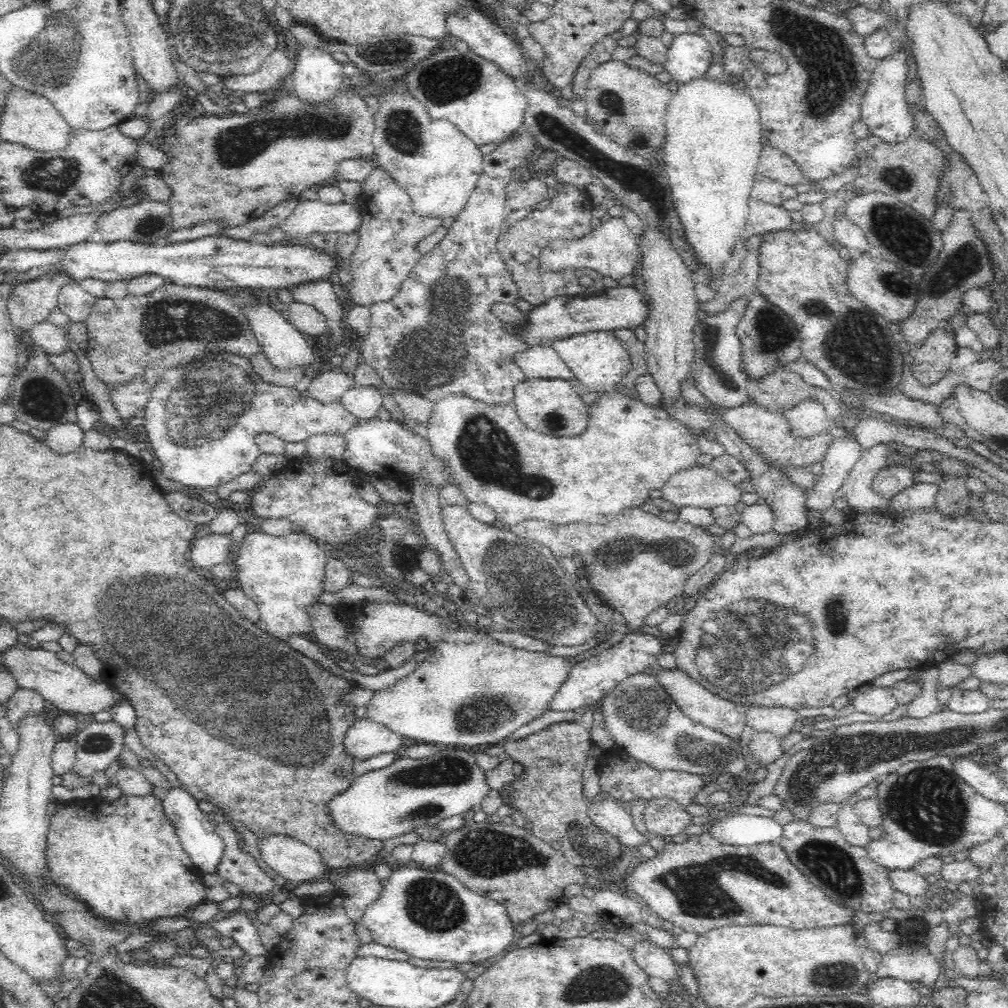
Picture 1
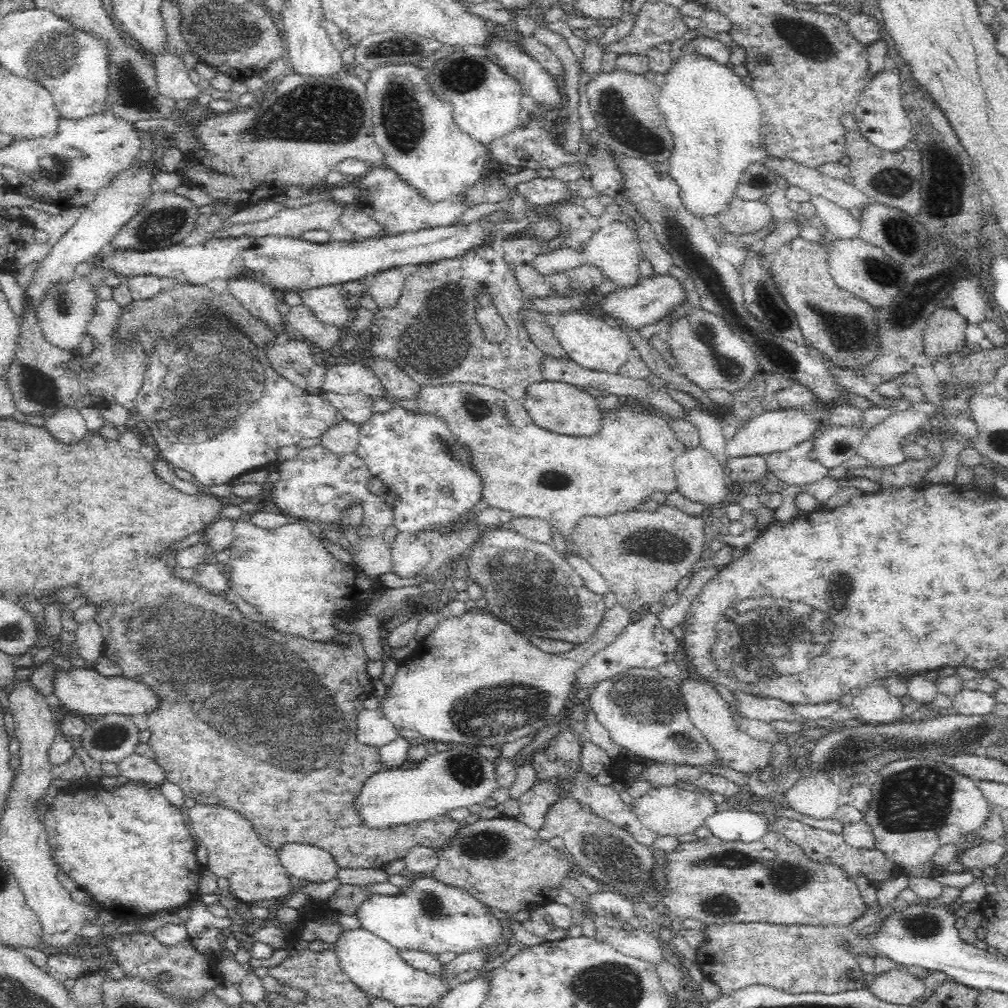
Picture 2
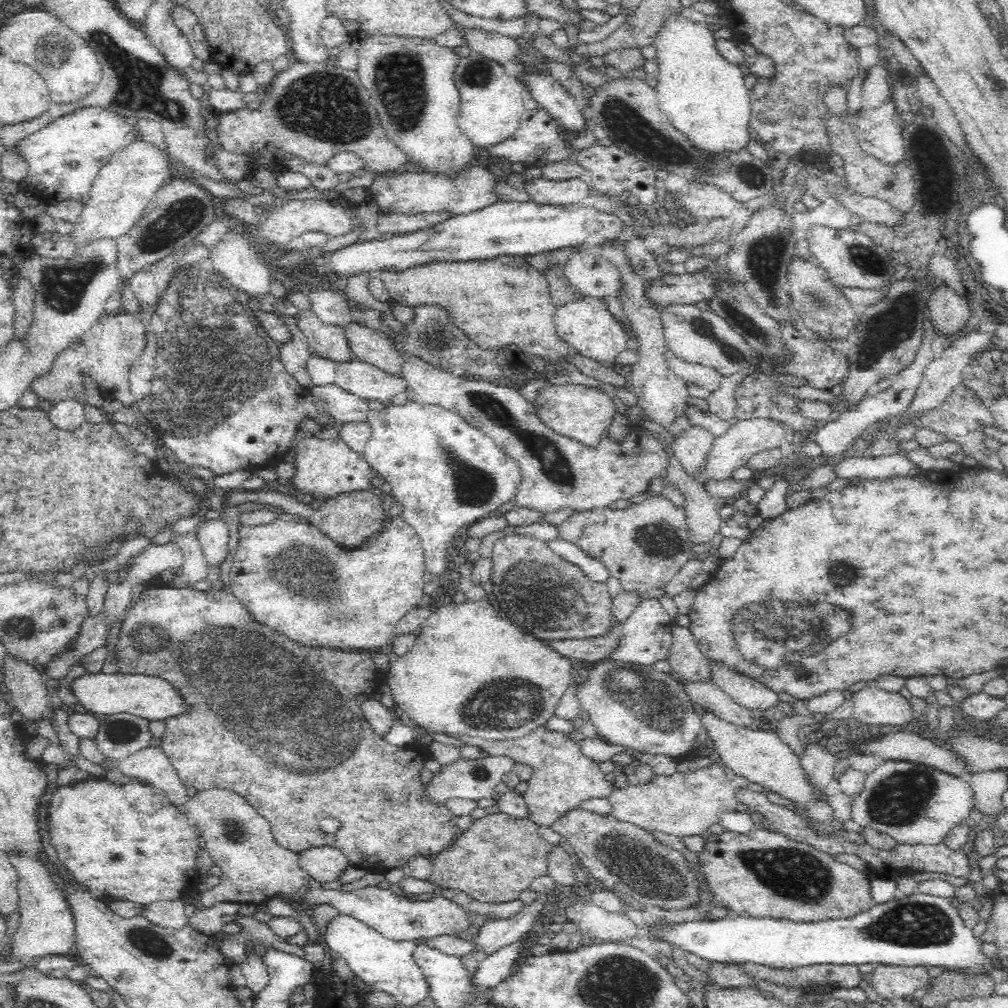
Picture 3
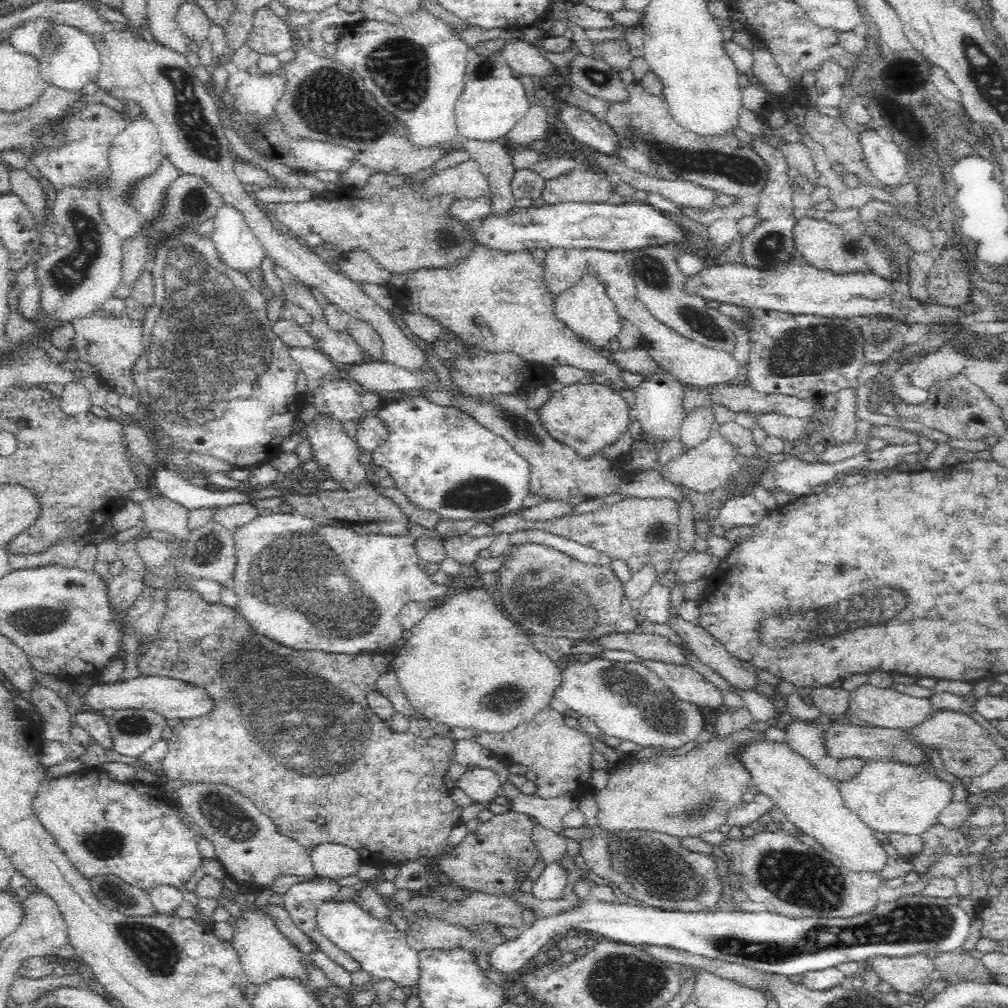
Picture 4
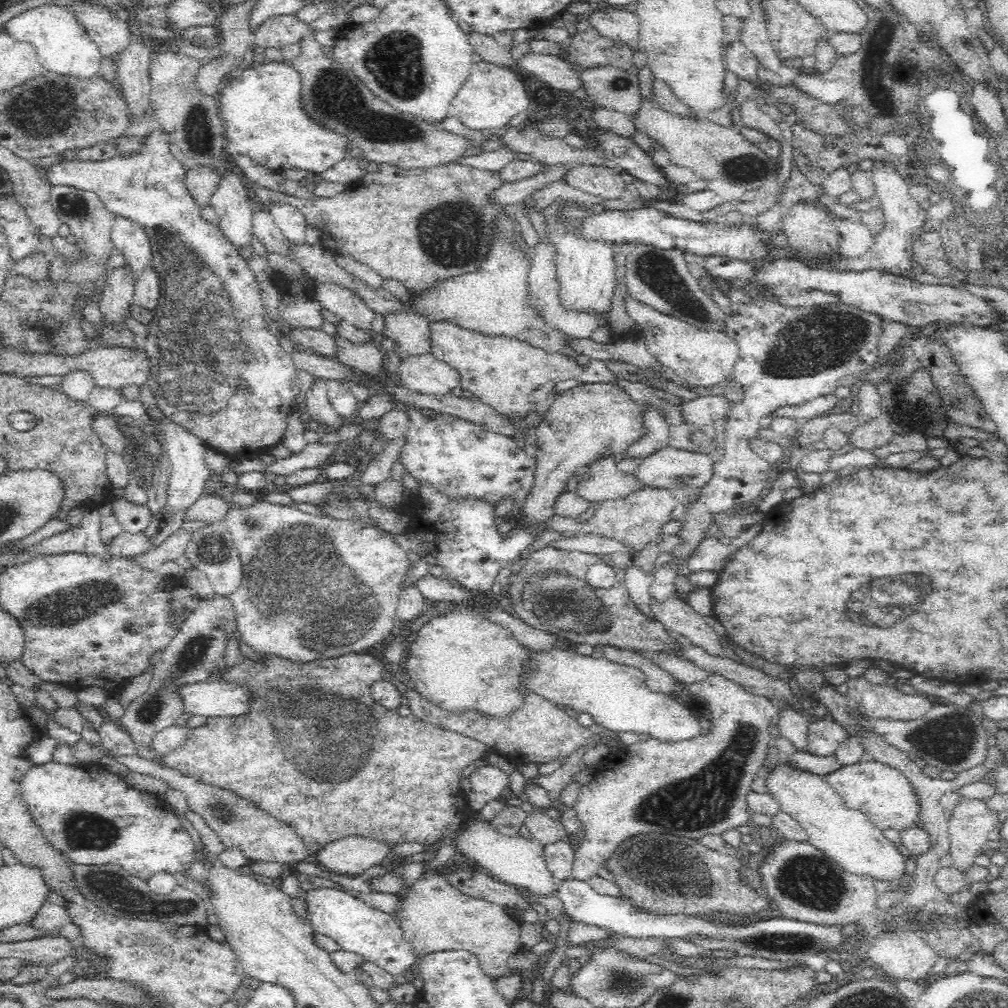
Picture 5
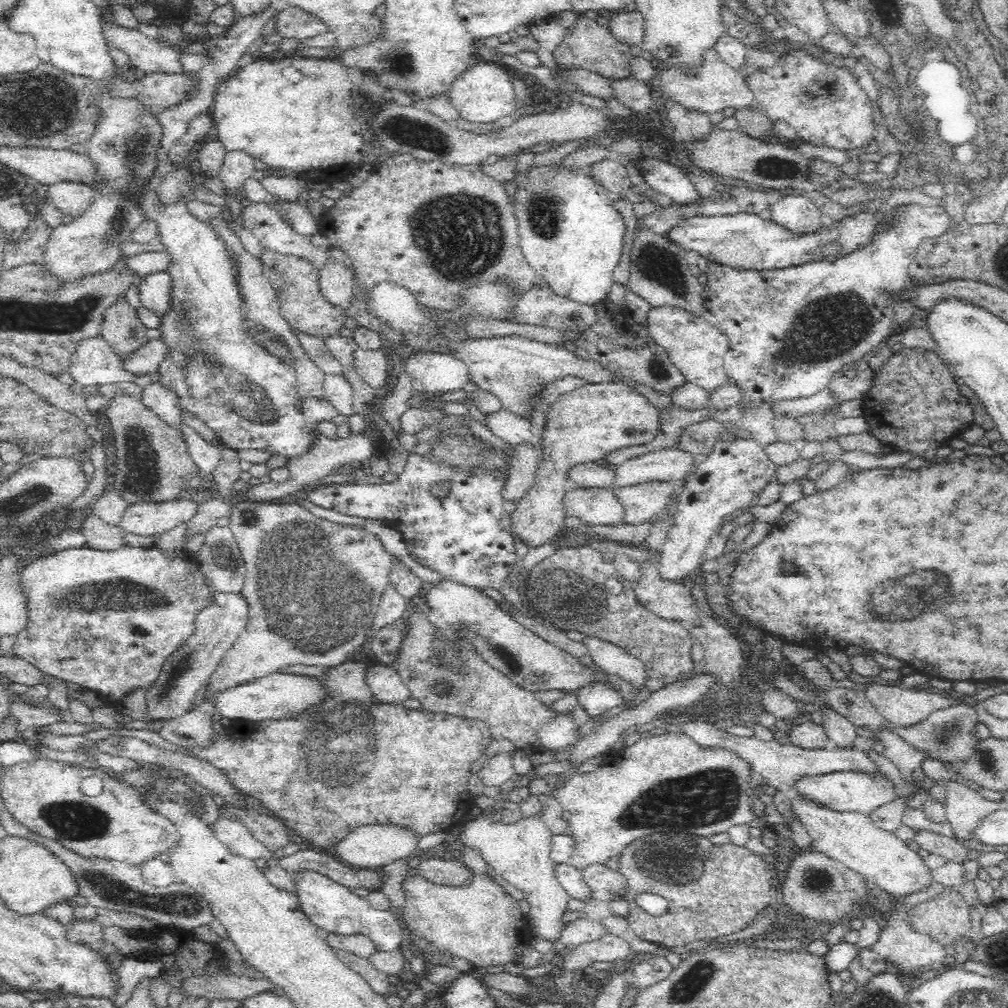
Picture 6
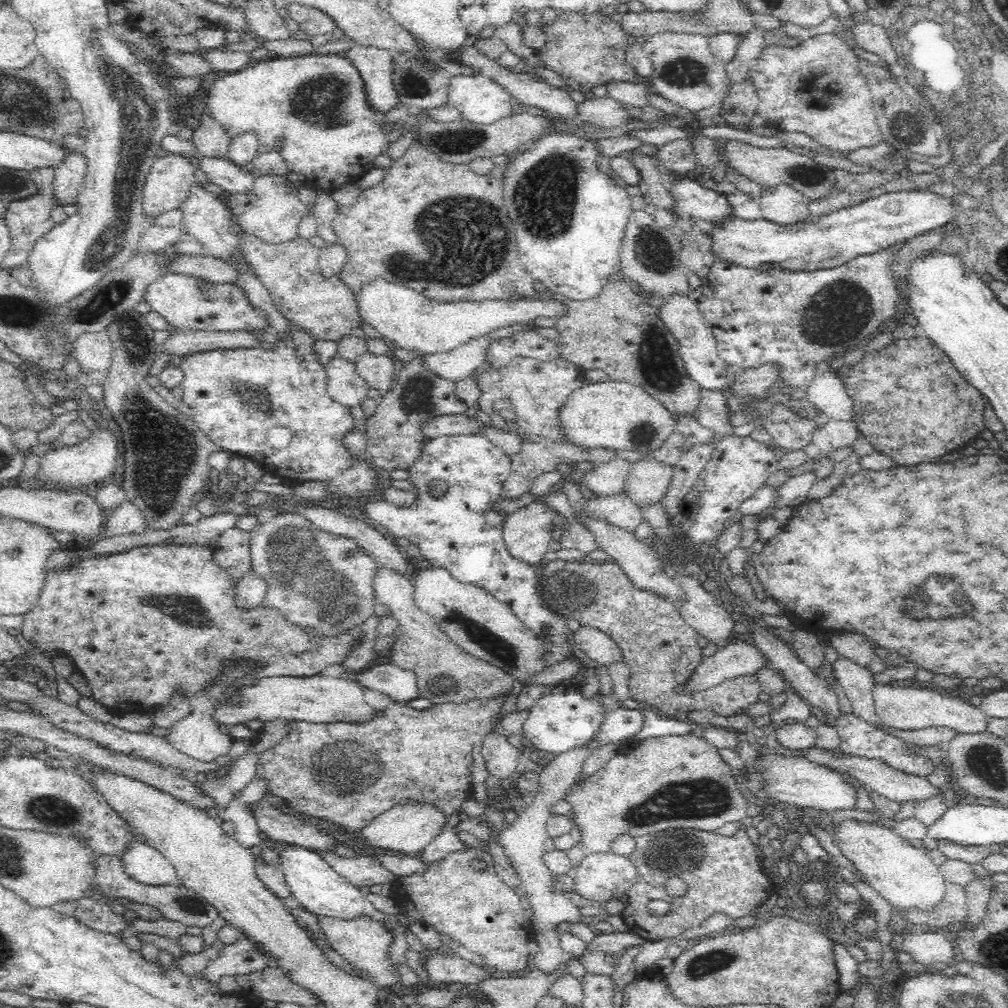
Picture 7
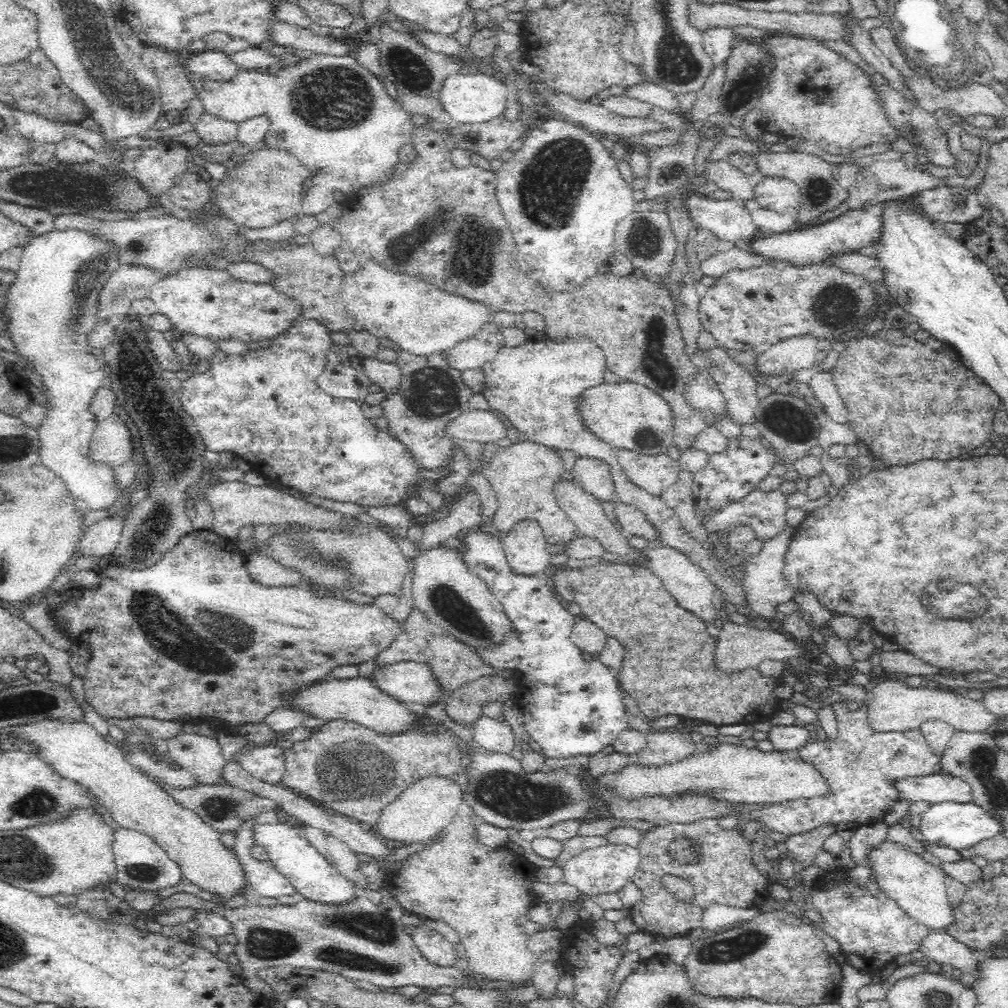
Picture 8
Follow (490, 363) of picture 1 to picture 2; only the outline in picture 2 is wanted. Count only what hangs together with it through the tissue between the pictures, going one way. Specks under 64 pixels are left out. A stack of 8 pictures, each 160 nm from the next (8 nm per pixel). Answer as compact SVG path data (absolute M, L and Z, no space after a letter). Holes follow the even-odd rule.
M482 246L479 250L472 250L472 252L468 252L468 254L466 254L466 256L462 256L462 258L454 258L454 260L440 260L432 263L431 265L424 264L418 268L411 268L406 271L406 273L408 274L408 278L406 278L404 282L396 308L382 308L378 309L378 311L374 313L374 320L372 320L370 328L366 331L368 338L366 348L370 351L370 353L392 359L392 361L400 365L400 368L406 371L406 373L408 373L408 375L410 375L410 377L412 377L418 385L444 384L448 381L464 381L464 383L479 384L500 389L501 391L507 392L508 395L517 401L522 401L524 399L524 396L526 396L526 390L528 390L528 387L532 386L532 383L544 381L542 366L544 366L544 356L546 354L544 354L542 349L538 348L538 346L529 340L528 333L526 332L525 326L520 319L520 314L518 313L518 310L524 308L524 304L526 304L526 297L524 296L520 285L518 285L516 278L514 278L514 273L508 269L508 264L503 261L503 255L500 250L495 247L490 248L490 246ZM480 289L486 289L486 291L490 291L490 293L494 295L494 305L498 307L498 313L500 313L502 319L506 321L508 336L506 340L503 340L502 342L496 344L486 342L484 337L481 335L480 327L477 326L476 319L473 318L473 314L475 313L475 302L473 302L473 300L475 299L475 292Z

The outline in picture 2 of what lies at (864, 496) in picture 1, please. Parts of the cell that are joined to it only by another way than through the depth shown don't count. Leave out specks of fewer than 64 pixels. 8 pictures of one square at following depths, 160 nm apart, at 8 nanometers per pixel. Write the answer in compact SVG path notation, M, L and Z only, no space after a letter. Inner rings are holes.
M924 395L924 400L914 402L914 404L911 403L910 408L906 408L902 412L894 411L883 422L880 422L868 431L868 434L863 438L858 447L857 454L864 456L874 468L888 468L888 466L902 464L905 460L905 455L899 445L900 440L912 432L923 430L927 419L934 414L935 410L934 402L930 402L928 396Z

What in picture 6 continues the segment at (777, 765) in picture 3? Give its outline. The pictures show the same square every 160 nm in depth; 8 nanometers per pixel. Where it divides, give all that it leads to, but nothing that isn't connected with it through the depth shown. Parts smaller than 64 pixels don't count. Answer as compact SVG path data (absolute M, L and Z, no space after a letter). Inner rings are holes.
M799 796L792 799L790 810L812 837L811 846L814 850L844 863L884 892L905 898L932 886L932 870L924 864L920 854L908 848L895 833L877 827L870 816L860 812L826 810L813 802L802 800Z

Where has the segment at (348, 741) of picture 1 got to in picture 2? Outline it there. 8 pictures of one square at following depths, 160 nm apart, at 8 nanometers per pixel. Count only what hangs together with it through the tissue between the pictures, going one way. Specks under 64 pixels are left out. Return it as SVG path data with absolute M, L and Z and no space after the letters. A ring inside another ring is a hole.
M364 708L357 716L356 735L363 744L381 748L398 737L398 728L388 720L382 709Z

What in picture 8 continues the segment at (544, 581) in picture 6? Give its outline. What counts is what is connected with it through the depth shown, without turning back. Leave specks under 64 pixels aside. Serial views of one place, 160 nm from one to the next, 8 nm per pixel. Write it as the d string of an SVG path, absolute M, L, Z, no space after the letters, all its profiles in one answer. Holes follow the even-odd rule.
M601 561L595 566L584 569L570 569L560 566L558 569L551 572L548 580L556 592L560 600L565 605L576 603L582 610L582 618L590 620L596 624L607 636L613 637L621 645L624 646L624 656L620 656L620 674L617 681L620 682L622 690L627 692L634 698L638 708L644 716L647 716L650 721L668 714L675 714L681 718L688 718L694 722L702 722L702 724L714 724L714 726L728 726L730 724L755 724L757 722L770 721L779 711L780 704L784 704L784 696L780 696L780 688L784 688L784 677L782 676L763 676L757 668L744 668L738 672L729 674L722 668L719 668L716 663L716 650L718 645L717 633L714 632L704 621L703 618L693 614L691 610L683 608L679 602L665 589L661 580L644 565L630 565L624 561L604 562Z

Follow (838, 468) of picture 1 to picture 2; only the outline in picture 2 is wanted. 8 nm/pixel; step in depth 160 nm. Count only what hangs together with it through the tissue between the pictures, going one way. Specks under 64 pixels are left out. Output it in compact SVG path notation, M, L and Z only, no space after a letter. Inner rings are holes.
M875 406L872 410L864 408L859 412L858 426L827 423L820 436L814 438L813 449L817 460L832 470L852 456L856 456L858 447L868 431L883 422L894 410L896 410L894 406Z

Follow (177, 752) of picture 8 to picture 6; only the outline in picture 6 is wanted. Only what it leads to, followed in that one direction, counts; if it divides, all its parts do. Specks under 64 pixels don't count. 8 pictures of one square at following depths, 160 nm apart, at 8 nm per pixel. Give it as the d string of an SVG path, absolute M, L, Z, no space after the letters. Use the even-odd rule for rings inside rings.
M242 502L234 506L228 520L245 564L245 580L241 591L250 604L249 620L246 629L236 638L232 648L223 654L215 672L206 680L202 702L181 717L156 726L164 740L185 749L208 749L217 744L217 733L212 728L212 716L216 714L216 694L269 676L283 667L299 664L334 668L348 662L350 654L360 644L364 644L382 593L389 585L388 573L393 555L386 551L376 536L362 527L340 525L318 518L295 502L280 505Z

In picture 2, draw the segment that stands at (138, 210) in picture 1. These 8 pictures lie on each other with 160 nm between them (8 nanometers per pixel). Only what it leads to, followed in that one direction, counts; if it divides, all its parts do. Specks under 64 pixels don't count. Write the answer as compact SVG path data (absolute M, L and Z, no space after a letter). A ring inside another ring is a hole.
M158 192L153 194L149 204L124 228L118 232L109 248L115 250L136 250L142 252L152 252L152 250L162 250L162 248L172 248L183 244L192 231L196 229L196 220L200 218L200 208L188 198L176 192Z

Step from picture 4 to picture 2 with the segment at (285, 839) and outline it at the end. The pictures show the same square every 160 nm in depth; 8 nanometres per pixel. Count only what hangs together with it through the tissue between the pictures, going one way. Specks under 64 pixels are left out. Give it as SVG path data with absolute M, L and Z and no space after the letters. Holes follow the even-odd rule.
M197 802L192 808L185 808L184 813L188 814L192 830L205 846L205 870L213 872L217 877L227 878L230 882L230 890L218 889L213 894L198 896L197 902L204 902L209 906L218 903L222 896L242 902L260 902L295 894L290 873L280 863L280 853L262 843L256 829L240 811L219 804Z

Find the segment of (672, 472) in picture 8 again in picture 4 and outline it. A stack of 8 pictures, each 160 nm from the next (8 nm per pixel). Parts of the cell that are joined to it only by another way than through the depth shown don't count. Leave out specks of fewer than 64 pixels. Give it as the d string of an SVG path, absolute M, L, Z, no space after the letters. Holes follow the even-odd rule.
M627 498L603 505L594 512L564 515L550 520L530 521L520 512L495 518L490 522L495 534L502 532L517 534L523 530L543 530L554 536L562 536L606 553L611 560L626 562L630 572L639 569L644 563L656 567L659 575L673 570L674 554L679 550L677 500L671 498Z

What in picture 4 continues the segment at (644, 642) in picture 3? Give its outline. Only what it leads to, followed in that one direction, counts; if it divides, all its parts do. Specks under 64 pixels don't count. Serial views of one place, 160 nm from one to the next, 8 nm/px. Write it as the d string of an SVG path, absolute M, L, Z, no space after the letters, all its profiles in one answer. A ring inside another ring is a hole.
M654 581L654 584L643 594L636 603L638 606L638 615L636 615L640 628L644 620L650 620L653 624L668 624L668 616L671 614L671 589L666 588L660 582Z

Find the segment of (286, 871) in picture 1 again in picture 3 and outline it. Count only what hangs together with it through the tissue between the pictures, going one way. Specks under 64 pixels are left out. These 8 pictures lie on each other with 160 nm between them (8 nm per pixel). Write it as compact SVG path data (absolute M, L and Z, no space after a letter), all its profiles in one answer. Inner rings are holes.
M331 846L314 847L300 853L300 867L306 869L310 878L320 882L338 880L344 870L351 866L346 853Z

